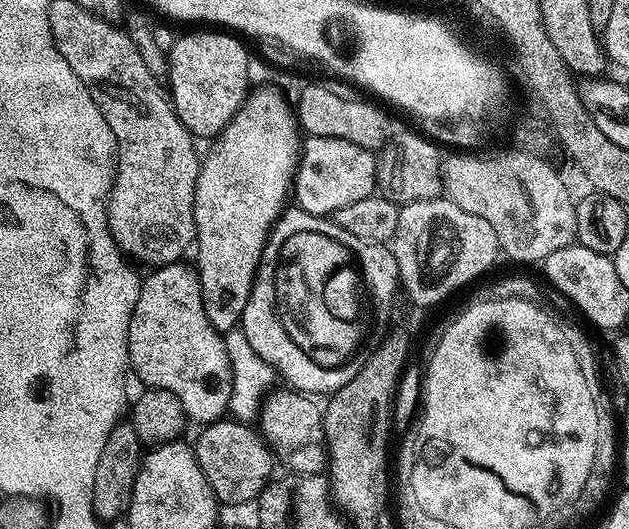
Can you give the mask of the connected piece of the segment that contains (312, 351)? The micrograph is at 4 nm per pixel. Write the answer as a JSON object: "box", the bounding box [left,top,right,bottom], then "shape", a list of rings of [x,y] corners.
{"box":[275,231,343,363],"shape":[[[295,231],[284,241],[275,263],[275,296],[285,333],[318,363],[331,363],[331,319],[335,319],[335,311],[331,311],[331,279],[343,269],[343,242],[339,237],[329,239],[321,231]]]}

